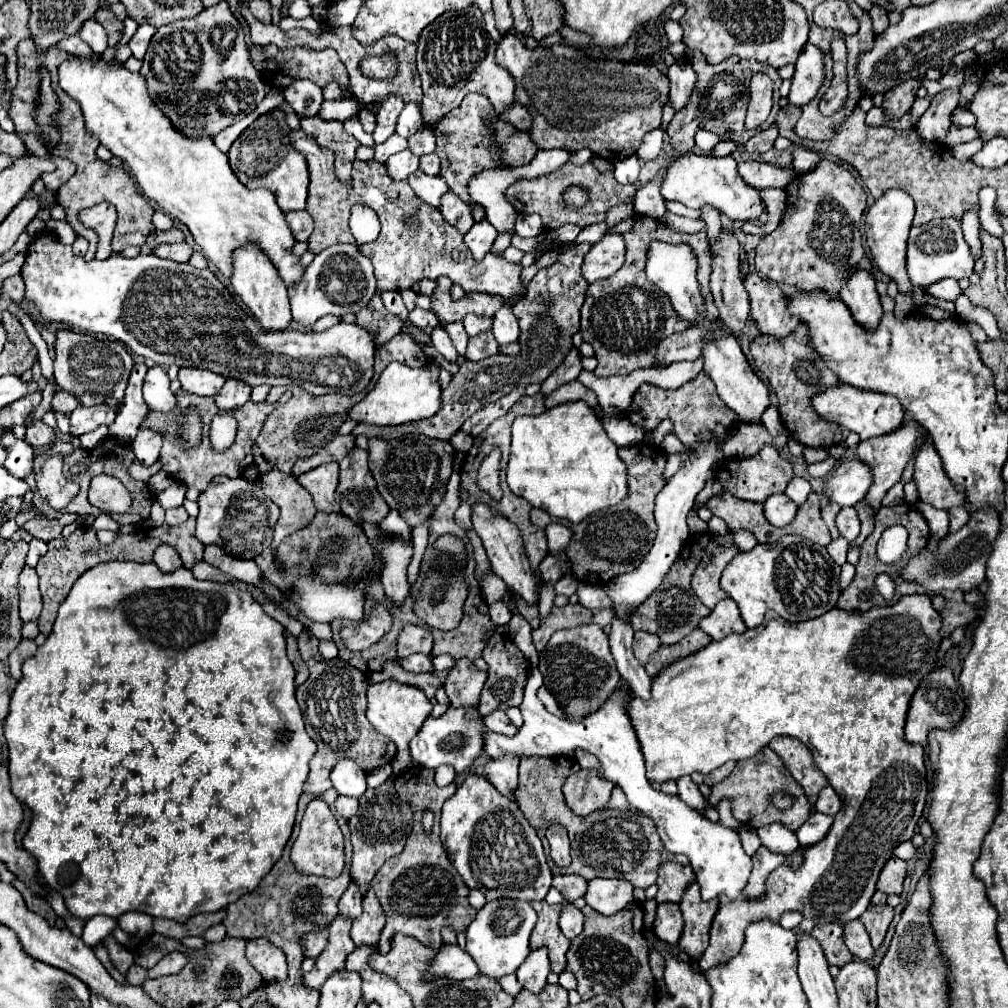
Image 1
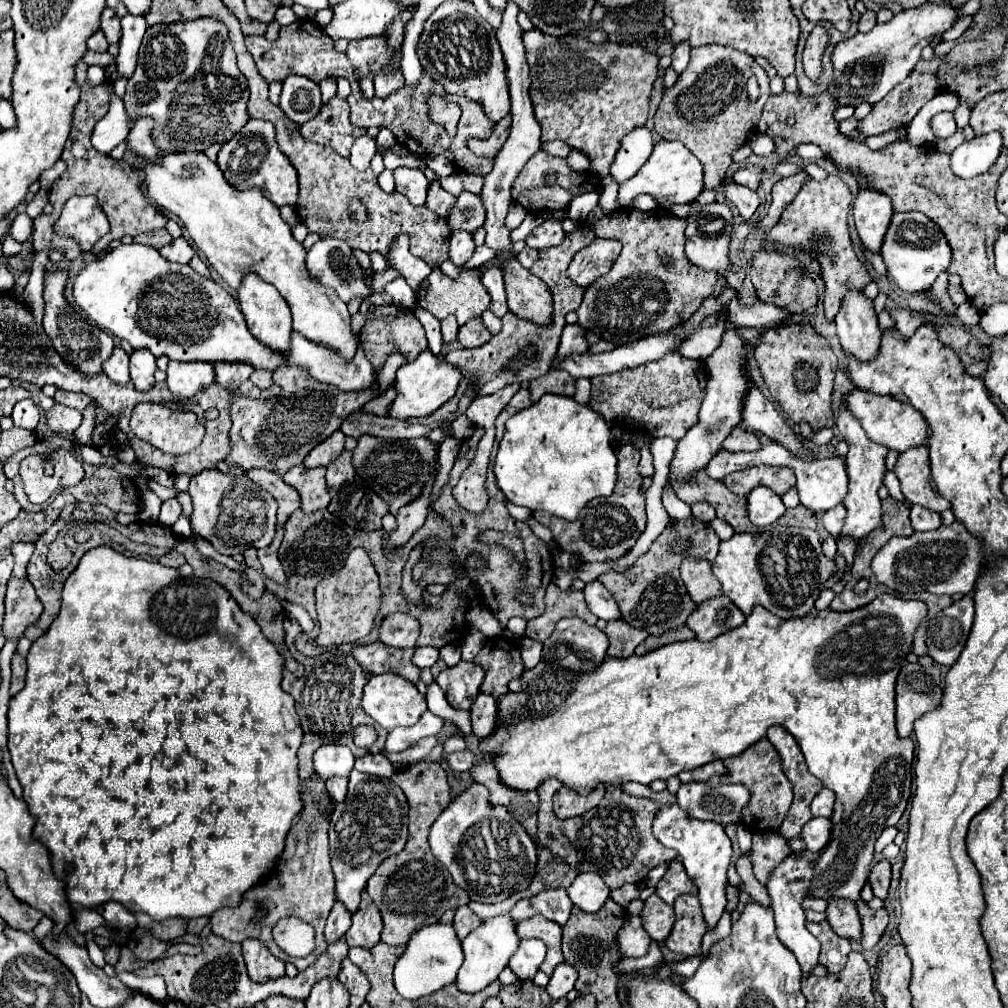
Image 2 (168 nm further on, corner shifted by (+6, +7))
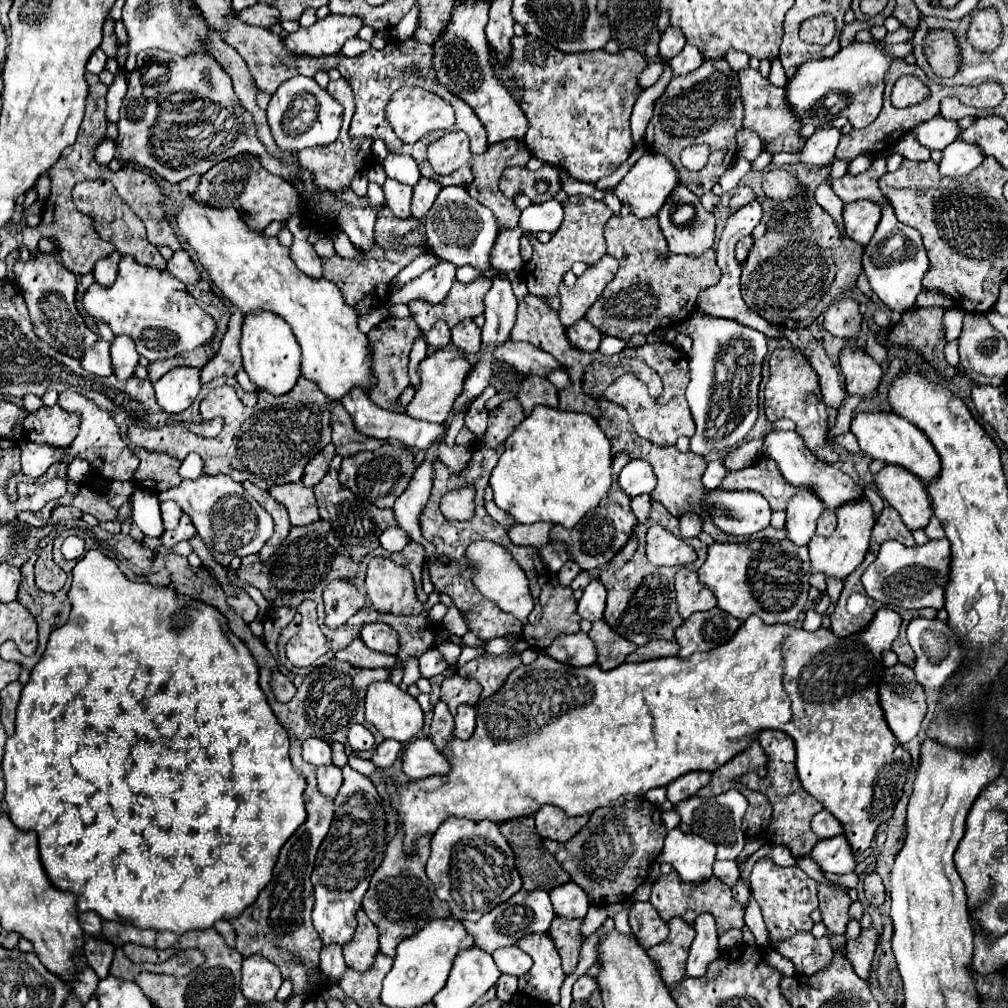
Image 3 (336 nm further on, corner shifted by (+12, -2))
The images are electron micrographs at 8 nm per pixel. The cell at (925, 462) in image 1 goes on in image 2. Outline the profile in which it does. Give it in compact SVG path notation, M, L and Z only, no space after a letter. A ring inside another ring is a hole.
M913 447L905 453L901 453L897 457L893 473L897 475L897 479L901 483L901 491L907 499L907 503L921 505L921 507L937 511L937 513L951 507L951 503L945 497L941 497L933 485L927 447Z

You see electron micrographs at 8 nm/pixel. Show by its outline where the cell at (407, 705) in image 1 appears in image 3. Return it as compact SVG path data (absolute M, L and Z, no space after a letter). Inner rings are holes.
M373 682L367 688L365 696L365 720L373 724L383 738L393 738L399 742L409 742L417 736L417 732L423 728L423 710L419 702L399 686L387 682Z

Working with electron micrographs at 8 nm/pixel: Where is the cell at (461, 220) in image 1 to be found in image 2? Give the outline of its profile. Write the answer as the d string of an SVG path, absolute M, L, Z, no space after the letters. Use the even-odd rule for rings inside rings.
M431 181L431 187L427 191L427 201L425 205L435 211L439 217L447 217L451 207L455 205L455 195L447 193L439 181Z

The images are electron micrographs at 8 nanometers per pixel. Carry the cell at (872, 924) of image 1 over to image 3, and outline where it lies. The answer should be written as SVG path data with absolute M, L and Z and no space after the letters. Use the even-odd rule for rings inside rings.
M863 928L857 938L847 940L847 960L851 962L857 976L863 976L863 980L869 978L877 940L879 932L875 928Z

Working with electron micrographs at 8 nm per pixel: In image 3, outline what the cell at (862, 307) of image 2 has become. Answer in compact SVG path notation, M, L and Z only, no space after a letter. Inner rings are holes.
M847 342L839 352L839 370L845 376L849 394L859 394L863 398L875 396L883 370L857 342Z

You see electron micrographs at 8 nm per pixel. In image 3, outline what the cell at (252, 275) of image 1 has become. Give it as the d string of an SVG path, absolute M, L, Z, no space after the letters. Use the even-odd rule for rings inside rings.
M249 312L243 322L241 336L241 352L243 352L243 368L249 378L261 388L273 394L285 394L297 382L299 364L301 364L301 348L285 320L273 312Z

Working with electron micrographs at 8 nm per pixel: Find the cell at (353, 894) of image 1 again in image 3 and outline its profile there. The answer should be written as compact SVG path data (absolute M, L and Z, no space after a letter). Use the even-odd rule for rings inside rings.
M325 944L321 948L321 956L319 956L319 968L327 974L329 980L333 982L339 982L341 978L341 972L345 970L345 960L343 960L343 954L341 954L341 946L339 944Z

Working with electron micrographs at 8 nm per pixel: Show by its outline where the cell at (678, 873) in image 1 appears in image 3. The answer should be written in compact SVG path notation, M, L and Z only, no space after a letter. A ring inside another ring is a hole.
M671 870L667 876L659 878L655 884L653 884L653 892L651 892L651 904L655 906L655 910L659 912L659 916L669 922L673 916L681 916L685 918L689 924L693 924L693 920L697 918L697 914L701 912L711 912L715 916L715 922L717 922L717 932L723 934L731 928L741 928L743 926L743 914L745 914L745 908L733 900L733 892L727 884L723 884L719 878L711 878L709 882L701 884L701 886L695 886L695 884L685 884L679 880L677 872Z

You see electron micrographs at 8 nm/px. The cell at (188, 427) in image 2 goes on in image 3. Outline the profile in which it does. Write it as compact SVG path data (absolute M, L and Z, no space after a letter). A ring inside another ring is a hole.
M299 376L293 392L281 396L265 390L259 392L259 402L253 410L239 400L231 386L221 386L201 402L201 416L223 418L223 430L219 436L201 438L181 424L163 428L131 424L127 436L129 442L139 448L165 452L177 460L183 460L189 452L197 452L203 458L205 474L227 474L235 482L249 480L255 486L269 490L277 484L301 480L305 464L331 442L331 404L333 400L305 376Z

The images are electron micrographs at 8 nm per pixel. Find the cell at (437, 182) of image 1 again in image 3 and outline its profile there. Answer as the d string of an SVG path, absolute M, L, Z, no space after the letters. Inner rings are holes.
M387 178L383 184L385 190L385 204L393 210L397 218L409 218L411 216L411 196L413 188L407 184L401 184L397 180Z

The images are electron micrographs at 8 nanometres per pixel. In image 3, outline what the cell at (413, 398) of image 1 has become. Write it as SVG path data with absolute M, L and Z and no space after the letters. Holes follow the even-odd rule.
M443 348L443 350L435 350L433 354L429 354L417 366L419 384L413 386L415 394L413 394L413 400L405 406L405 414L411 418L417 418L417 420L443 424L445 416L449 414L449 408L453 406L453 400L461 394L461 384L465 380L465 372L469 372L469 360L465 358L463 352Z

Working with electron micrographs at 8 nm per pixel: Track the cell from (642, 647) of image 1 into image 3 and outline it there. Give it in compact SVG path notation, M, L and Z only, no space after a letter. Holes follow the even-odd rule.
M603 620L593 622L593 628L591 628L589 636L591 636L593 644L597 646L597 654L599 654L597 664L603 670L617 668L619 664L625 662L627 654L637 650L637 644L625 640L623 636L617 636L617 632L613 632L609 628L609 624L605 624Z

